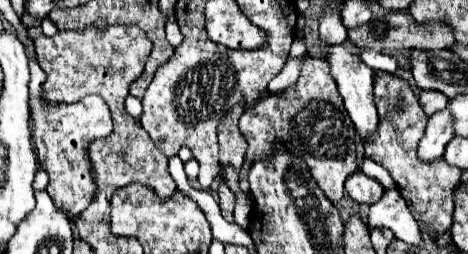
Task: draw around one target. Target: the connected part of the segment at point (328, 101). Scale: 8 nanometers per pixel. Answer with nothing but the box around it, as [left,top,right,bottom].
[240,56,358,204]

